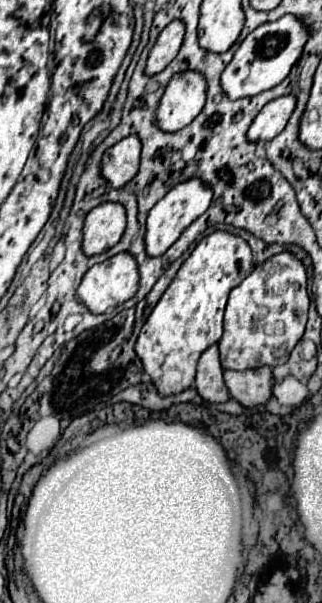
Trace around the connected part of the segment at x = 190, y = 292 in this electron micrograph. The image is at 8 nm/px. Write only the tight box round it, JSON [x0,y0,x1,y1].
[136,231,254,397]

